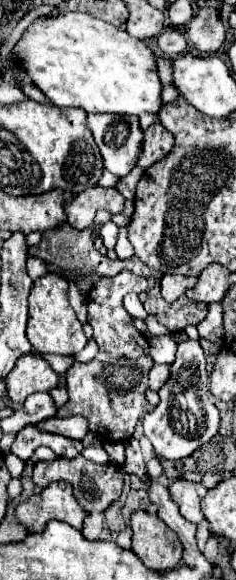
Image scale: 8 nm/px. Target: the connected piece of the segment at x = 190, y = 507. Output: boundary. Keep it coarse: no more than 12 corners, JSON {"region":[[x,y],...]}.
{"region":[[179,478],[169,486],[171,498],[191,522],[201,522],[203,484]]}

